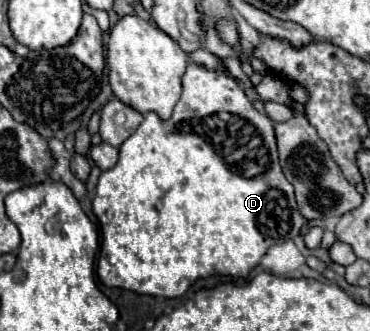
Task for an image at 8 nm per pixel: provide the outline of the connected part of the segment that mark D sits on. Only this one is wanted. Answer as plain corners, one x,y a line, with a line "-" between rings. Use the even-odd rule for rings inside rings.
193,61
189,63
183,75
183,93
181,93
179,103
175,105
171,119
161,121
157,113
147,113
143,123
137,127
137,131
119,147
117,165
101,173
97,189
95,189
93,213
101,225
101,249
99,249
99,261
97,261
97,277
101,279
101,283
107,287
121,287
121,289
129,289
141,295
163,295
169,299
185,295
185,291
197,279
207,279
211,275
245,279
251,273
251,269
259,265
261,257
267,253
271,245
295,239
299,235
301,225
305,223
305,219
301,217
297,209
293,185
285,179
281,165
279,165
273,121
267,115
261,115
259,111
253,109
253,103
247,99
245,91
233,77
229,77
225,71
211,71

